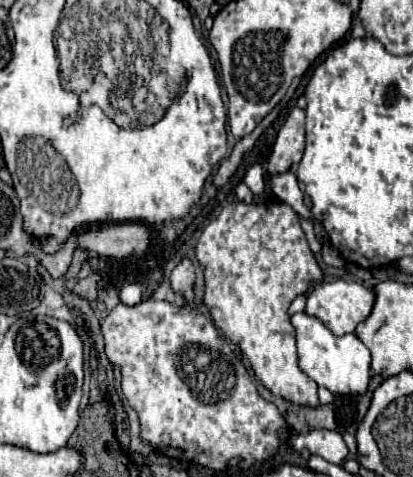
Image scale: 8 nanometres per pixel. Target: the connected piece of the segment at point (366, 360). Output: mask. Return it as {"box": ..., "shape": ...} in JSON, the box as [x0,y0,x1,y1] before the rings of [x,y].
{"box":[290,312,370,396],"shape":[[[298,312],[290,319],[296,328],[300,368],[304,374],[308,374],[318,386],[324,386],[338,396],[360,396],[366,392],[370,382],[370,350],[360,338],[354,334],[344,334],[338,338],[318,318],[306,316],[304,312]]]}

